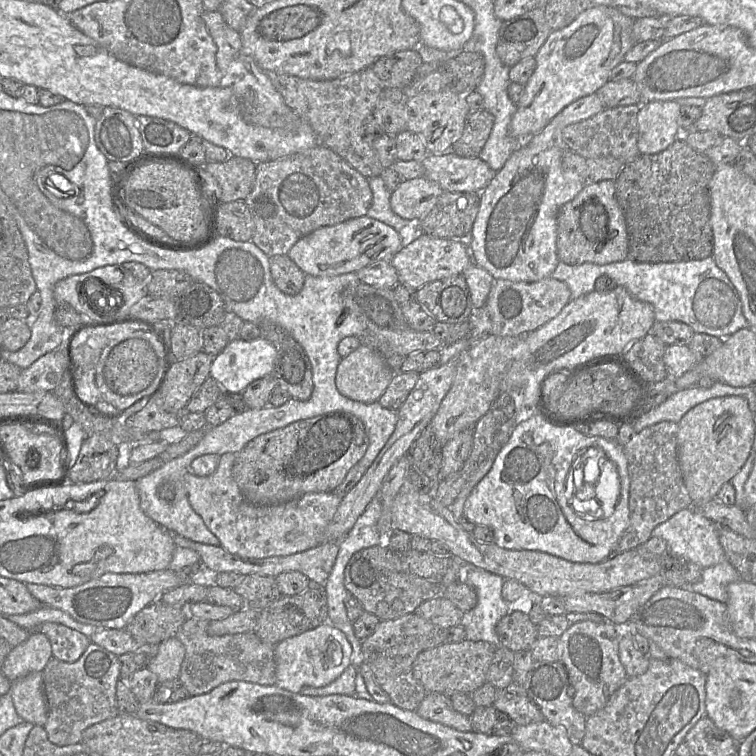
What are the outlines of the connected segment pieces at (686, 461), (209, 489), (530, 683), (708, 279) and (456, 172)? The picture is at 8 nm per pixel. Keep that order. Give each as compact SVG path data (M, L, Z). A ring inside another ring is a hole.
M727 396L727 397L713 398L707 400L690 409L681 418L681 420L678 422L678 463L682 473L684 485L687 488L693 506L704 504L716 498L721 487L725 483L730 482L731 479L739 472L739 470L743 467L743 465L747 461L754 443L754 438L755 438L754 413L750 410L747 400L740 396Z
M235 453L220 456L220 462L209 476L199 477L192 472L184 475L184 484L192 509L202 518L204 524L220 541L220 546L229 553L247 559L264 559L269 557L288 556L314 548L324 541L324 532L336 513L342 497L336 492L310 492L276 505L255 505L248 502L232 475Z
M535 661L523 684L530 699L538 706L545 720L565 729L573 745L581 745L586 729L586 716L573 706L573 689L562 661Z
M713 256L703 260L655 264L638 263L630 258L605 265L595 263L568 265L559 261L551 277L564 282L570 289L571 300L574 300L594 291L595 281L602 275L611 277L618 286L625 288L631 295L643 302L651 304L654 309L656 321L683 322L690 326L695 333L707 334L722 339L729 338L741 329L750 328L750 324L743 314L743 306L739 292L725 272L716 265Z
M452 152L444 154L427 154L422 158L424 176L437 183L444 192L480 193L496 174L480 157L461 157Z

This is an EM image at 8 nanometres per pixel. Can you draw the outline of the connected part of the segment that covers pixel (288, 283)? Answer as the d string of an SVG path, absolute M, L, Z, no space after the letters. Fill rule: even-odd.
M287 255L269 257L269 266L274 283L283 293L296 295L301 291L305 274Z

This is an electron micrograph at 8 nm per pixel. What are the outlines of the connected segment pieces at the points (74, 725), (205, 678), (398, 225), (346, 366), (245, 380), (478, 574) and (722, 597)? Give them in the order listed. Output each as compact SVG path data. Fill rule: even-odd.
M91 642L82 656L68 663L52 657L44 670L44 694L48 717L44 725L48 739L57 746L77 744L90 726L117 716L116 684L120 680L118 656Z
M188 617L175 635L185 649L178 680L190 696L208 693L217 686L230 681L245 681L264 686L272 686L275 684L274 646L263 642L254 632L210 636L206 631L208 622L210 621Z
M377 176L367 179L372 193L372 202L366 216L392 227L402 237L406 233L410 233L412 236L417 235L418 230L416 225L412 225L407 220L401 218L391 209L391 192L385 187L381 178Z
M361 344L341 359L335 383L343 396L363 403L373 403L379 400L394 374L377 352Z
M263 337L252 341L236 339L230 341L222 352L213 357L210 376L221 385L224 391L242 393L253 381L273 373L275 359L275 347Z
M463 564L462 580L457 582L470 585L478 598L476 606L464 616L467 640L485 641L496 648L501 647L496 626L513 609L513 605L502 597L505 579L473 565Z
M725 561L703 568L700 580L687 584L683 589L726 603L728 600L727 586L739 580L742 580L740 574L729 561Z

